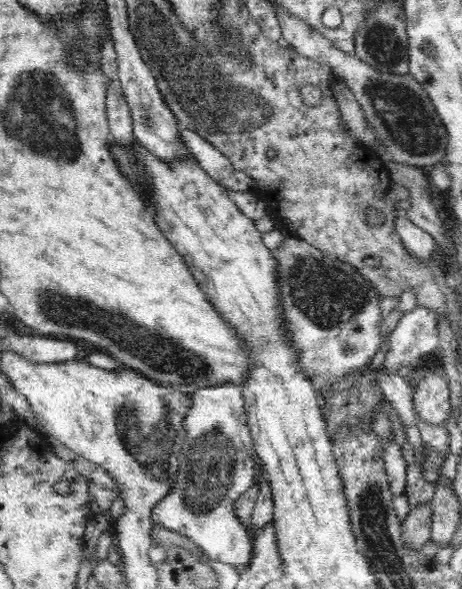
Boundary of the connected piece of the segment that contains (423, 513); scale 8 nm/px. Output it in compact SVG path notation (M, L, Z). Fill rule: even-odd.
M431 501L414 506L401 522L402 539L410 550L420 551L431 538L432 515Z

